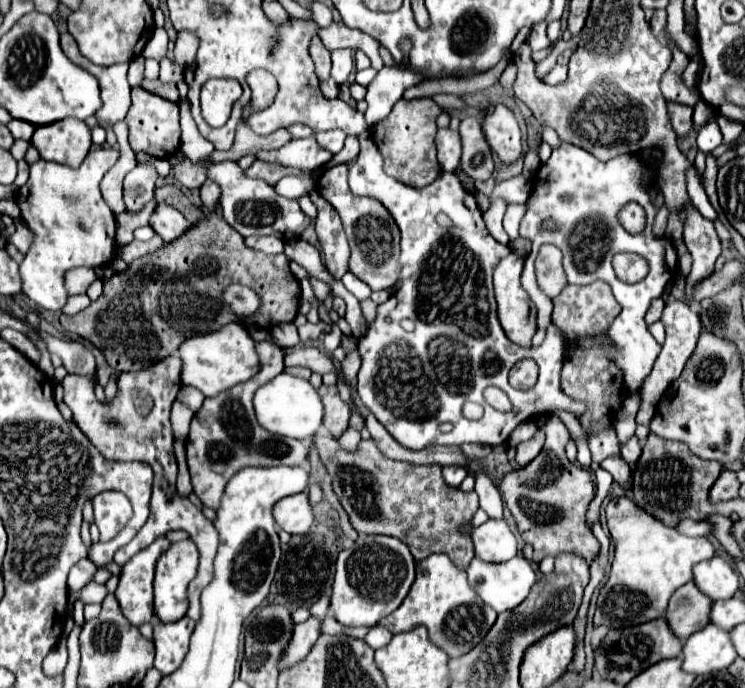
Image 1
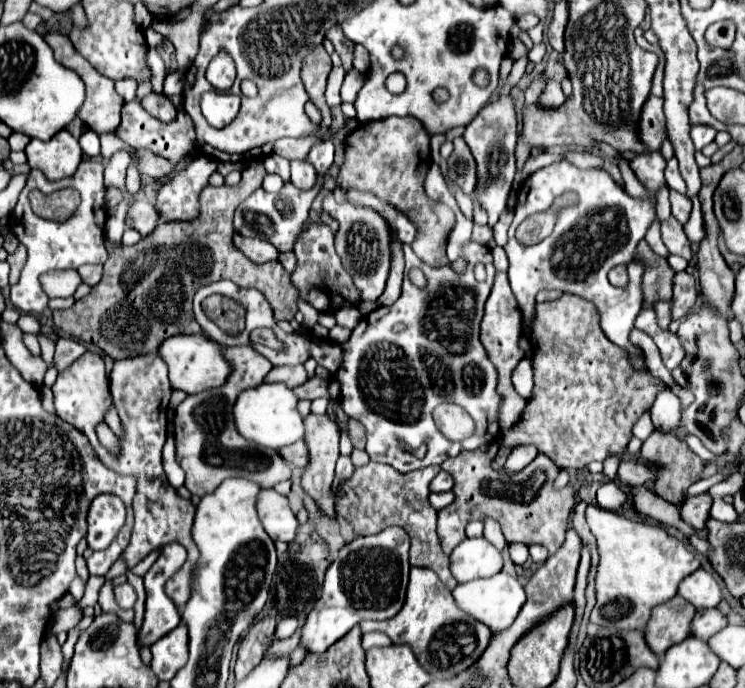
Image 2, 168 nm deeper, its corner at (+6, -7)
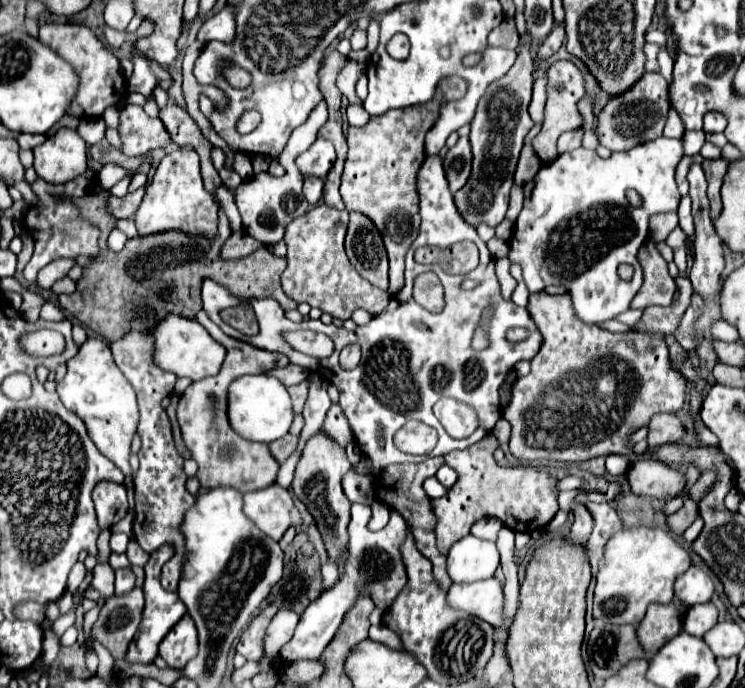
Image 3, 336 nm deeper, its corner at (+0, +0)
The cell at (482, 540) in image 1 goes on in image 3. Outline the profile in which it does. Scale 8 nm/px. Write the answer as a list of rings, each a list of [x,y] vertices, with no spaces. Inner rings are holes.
[[[465,536],[455,542],[447,556],[447,572],[453,582],[475,582],[495,574],[499,566],[499,552],[495,542]]]

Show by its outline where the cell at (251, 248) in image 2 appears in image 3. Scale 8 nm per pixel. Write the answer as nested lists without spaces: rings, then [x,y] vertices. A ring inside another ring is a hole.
[[[243,230],[233,232],[231,238],[223,246],[223,256],[225,258],[243,258],[243,256],[249,256],[251,252],[255,252],[261,246],[263,244],[259,244],[259,240],[255,240],[253,236],[247,236],[247,232],[243,232]]]

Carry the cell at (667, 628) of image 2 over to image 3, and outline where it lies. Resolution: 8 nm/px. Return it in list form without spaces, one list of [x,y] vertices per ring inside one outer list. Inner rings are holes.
[[[675,602],[673,604],[651,604],[647,608],[645,618],[637,626],[637,636],[645,652],[651,658],[655,652],[659,652],[659,648],[667,640],[677,636],[681,630],[683,630],[683,620],[681,620],[681,614]]]

